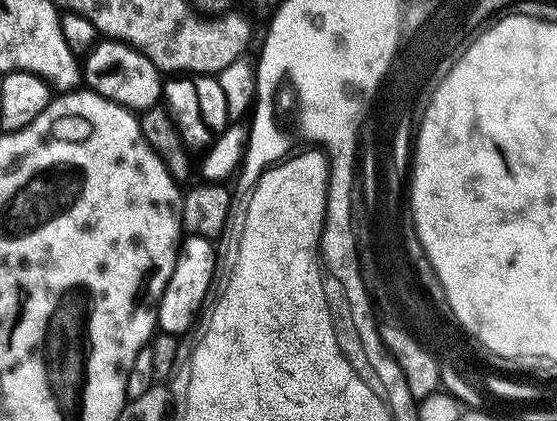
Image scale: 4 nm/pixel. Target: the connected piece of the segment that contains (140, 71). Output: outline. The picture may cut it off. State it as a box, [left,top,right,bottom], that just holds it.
[81,39,163,110]

